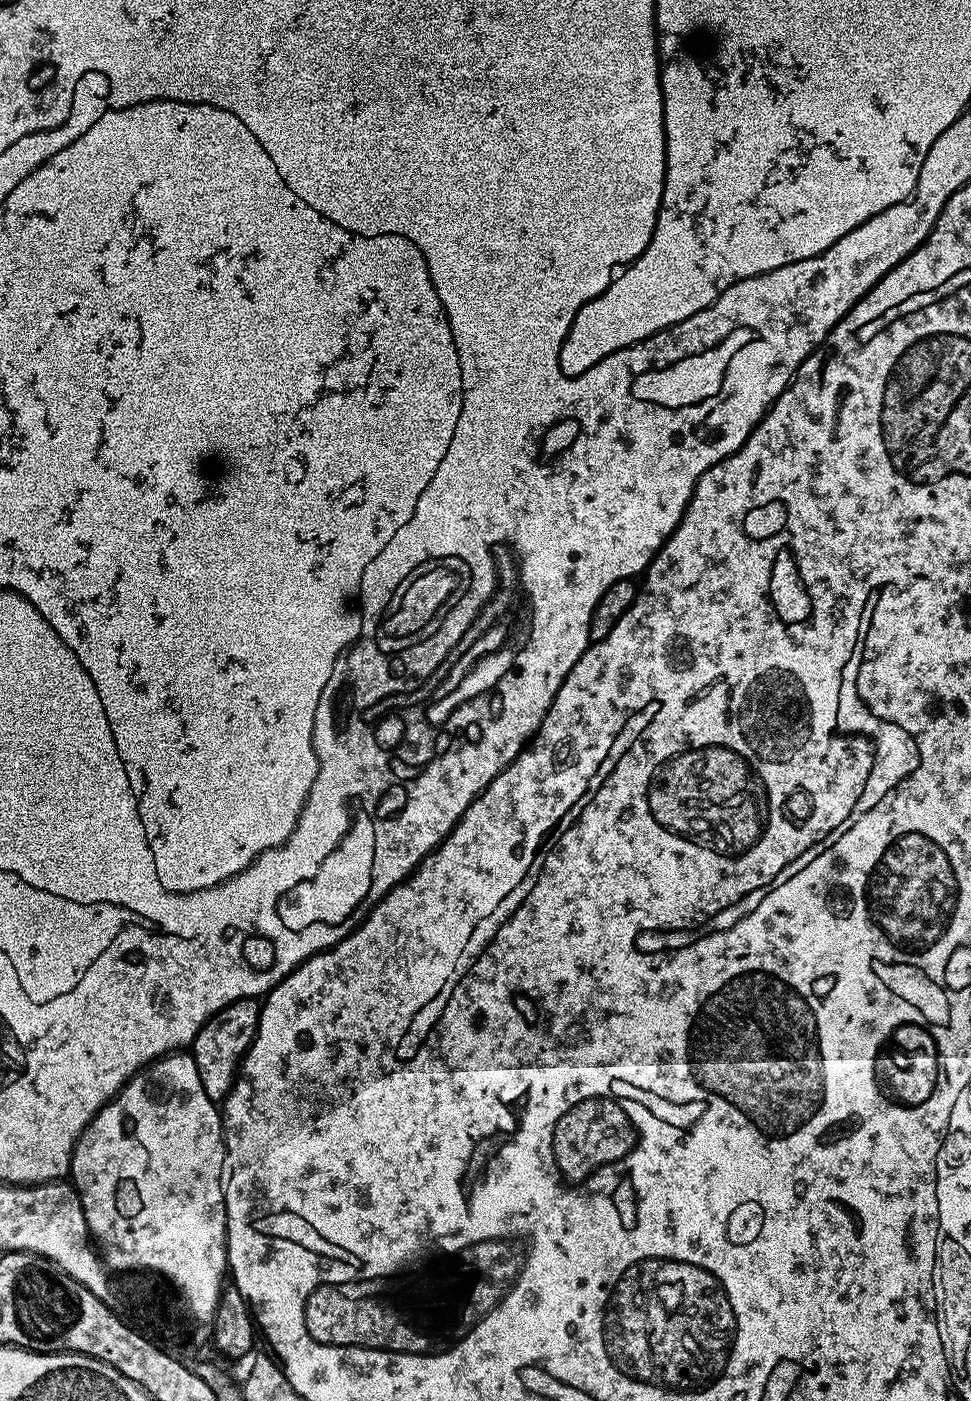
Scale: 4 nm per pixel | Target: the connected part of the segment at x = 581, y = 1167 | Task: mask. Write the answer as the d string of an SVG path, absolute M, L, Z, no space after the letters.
M580 1104L570 1114L566 1114L558 1128L554 1142L554 1154L558 1166L566 1170L568 1176L582 1176L602 1170L604 1164L619 1160L626 1146L632 1145L632 1130L626 1116L610 1104Z

